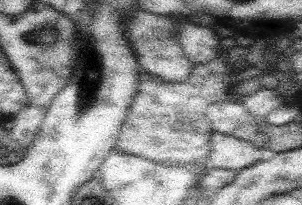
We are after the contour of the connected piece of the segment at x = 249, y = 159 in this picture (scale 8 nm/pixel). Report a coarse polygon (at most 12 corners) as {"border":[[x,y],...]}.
{"border":[[212,131],[207,169],[237,172],[257,163],[263,148]]}

